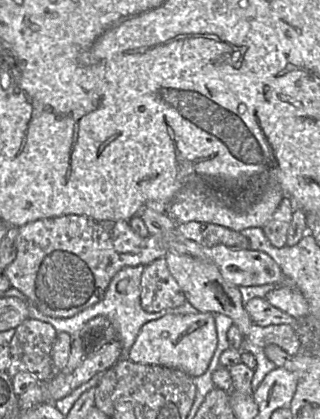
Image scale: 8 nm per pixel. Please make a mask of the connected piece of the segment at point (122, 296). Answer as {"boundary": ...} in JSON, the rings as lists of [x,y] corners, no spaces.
{"boundary":[[[143,265],[125,267],[121,269],[111,279],[104,296],[98,303],[74,316],[67,318],[54,318],[47,315],[44,322],[51,324],[58,333],[65,332],[70,335],[74,335],[91,319],[97,316],[106,317],[117,331],[116,340],[121,343],[123,348],[123,355],[121,359],[128,359],[129,351],[133,346],[141,328],[146,323],[162,318],[165,315],[195,315],[199,313],[199,311],[197,311],[187,302],[176,308],[167,308],[159,312],[148,313],[144,311],[140,304],[141,277],[143,270]]]}

